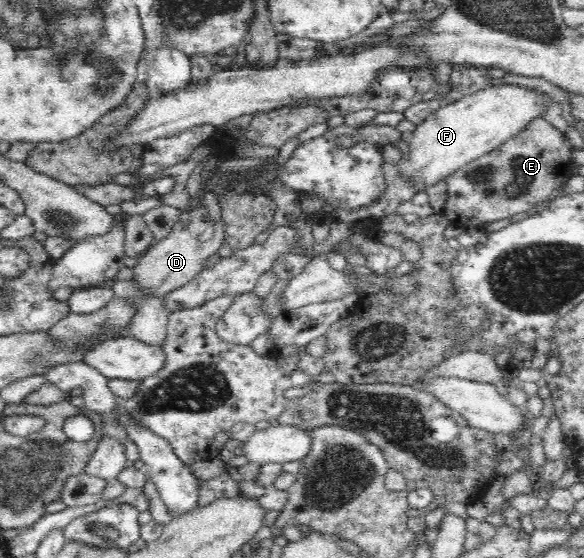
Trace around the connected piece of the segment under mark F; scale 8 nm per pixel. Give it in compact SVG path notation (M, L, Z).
M505 82L504 85L490 84L485 88L474 90L452 102L451 105L434 111L425 123L418 126L416 131L408 136L410 155L408 155L408 159L403 157L399 161L398 171L404 177L411 177L414 183L425 183L427 187L430 187L469 161L478 159L485 153L498 149L506 141L518 137L533 122L545 120L554 105L556 105L556 101L550 97L548 91L540 91L540 89L528 87L528 85L513 85Z

